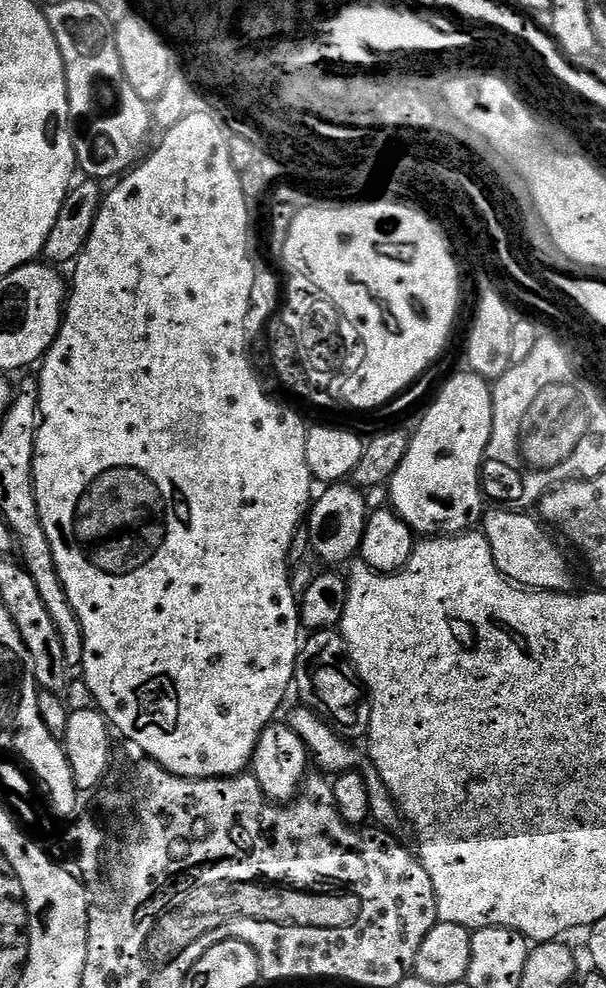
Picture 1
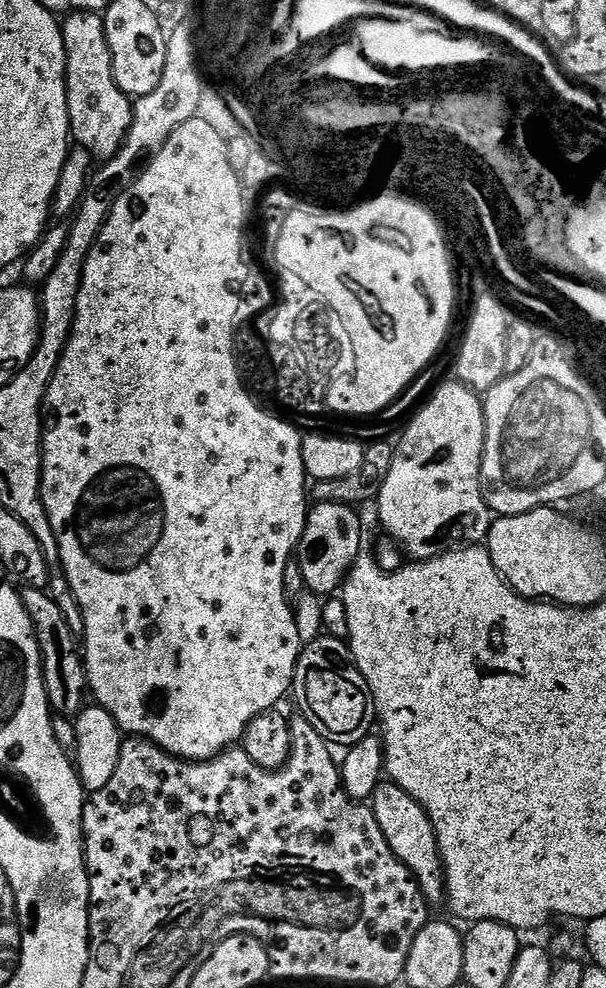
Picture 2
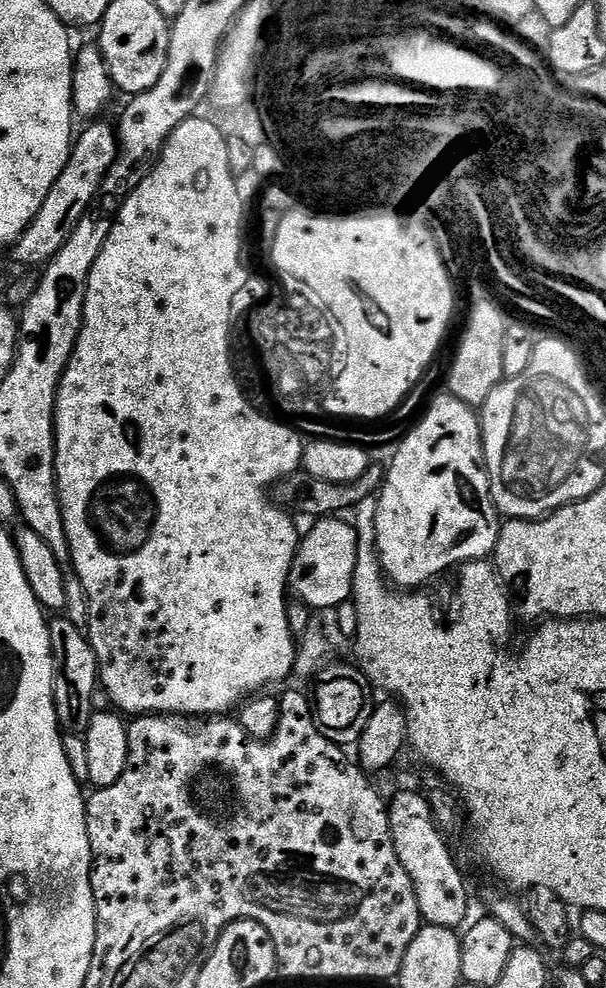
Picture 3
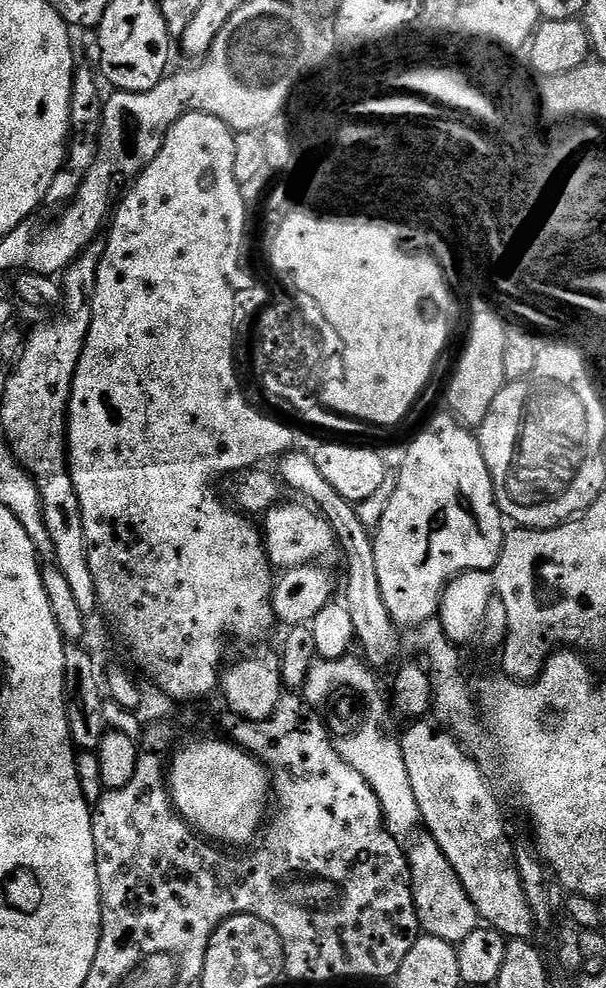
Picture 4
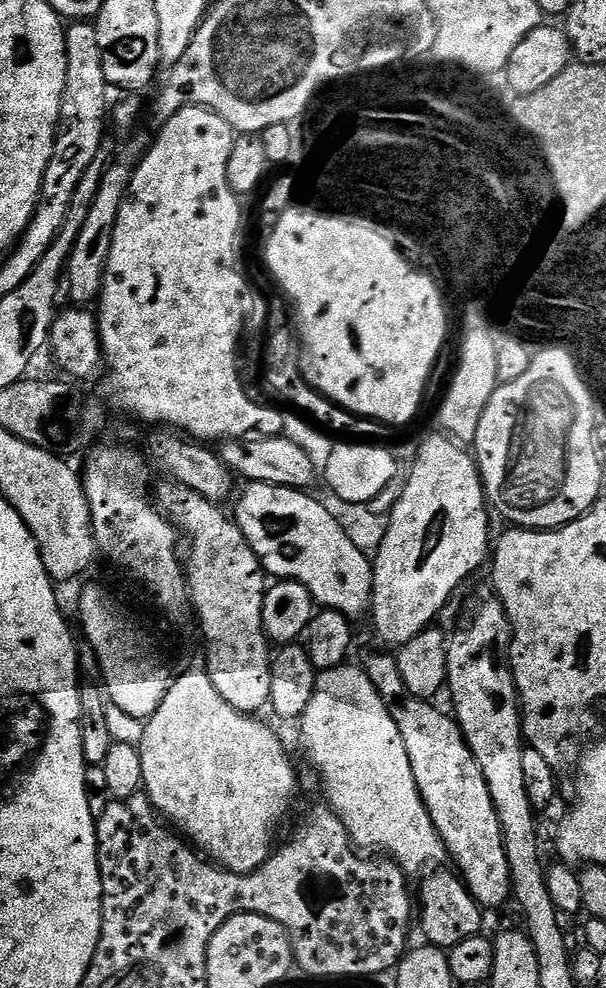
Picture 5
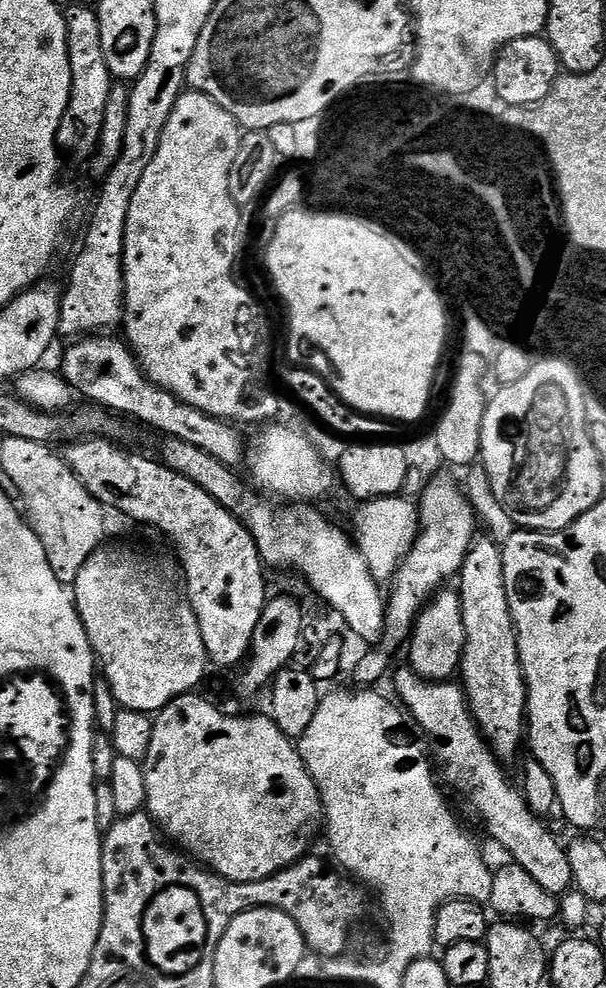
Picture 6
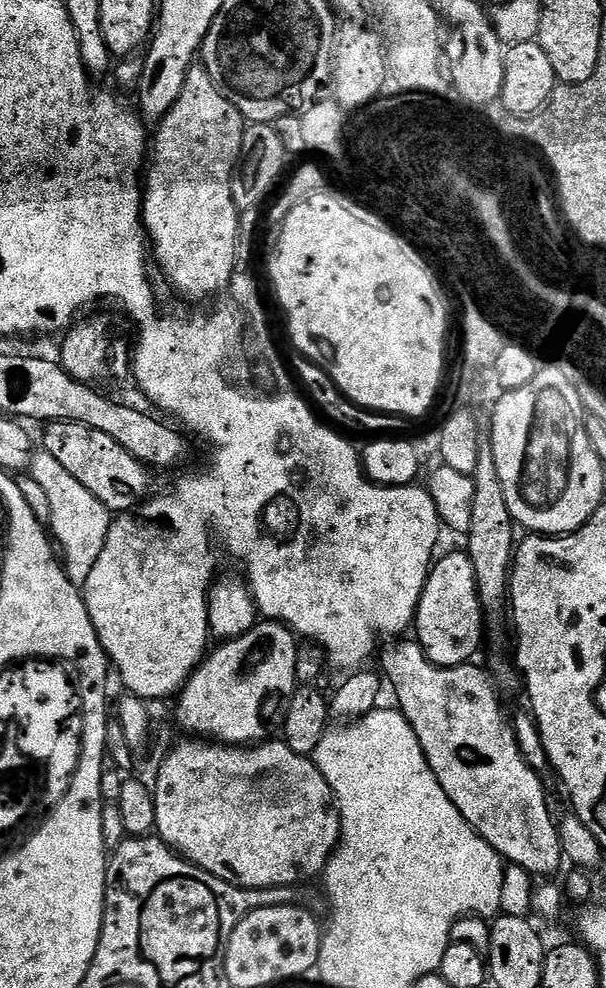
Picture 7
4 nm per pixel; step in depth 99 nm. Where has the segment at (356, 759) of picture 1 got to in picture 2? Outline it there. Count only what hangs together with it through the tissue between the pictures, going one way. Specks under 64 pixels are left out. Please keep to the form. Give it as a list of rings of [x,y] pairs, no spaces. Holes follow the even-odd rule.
[[[385,779],[376,787],[371,809],[378,826],[382,826],[382,834],[386,834],[390,850],[394,850],[394,858],[398,858],[398,862],[402,862],[402,866],[410,870],[425,900],[432,906],[443,905],[448,887],[444,877],[444,863],[438,850],[438,838],[432,820],[428,817],[428,811],[414,797],[406,794],[402,786],[398,786],[390,779]]]

